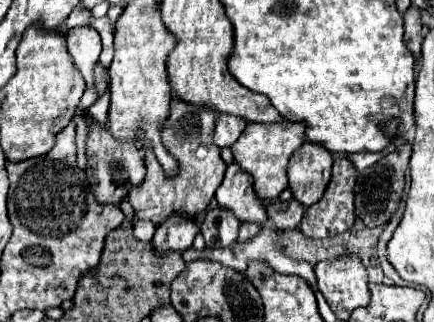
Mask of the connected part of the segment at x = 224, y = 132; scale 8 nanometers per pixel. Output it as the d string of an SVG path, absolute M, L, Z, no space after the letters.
M218 115L216 121L216 131L214 131L214 143L218 147L230 147L240 133L246 127L246 119L238 119L236 115Z

